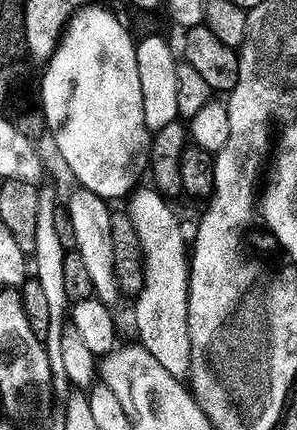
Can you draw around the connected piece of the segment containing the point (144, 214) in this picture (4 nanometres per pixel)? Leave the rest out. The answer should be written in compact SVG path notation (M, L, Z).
M137 190L127 200L126 212L133 222L141 242L144 267L144 284L135 296L136 335L138 343L149 351L174 377L183 380L192 370L192 346L188 328L188 264L190 247L184 243L184 231L180 219L172 212L173 205L157 190Z

